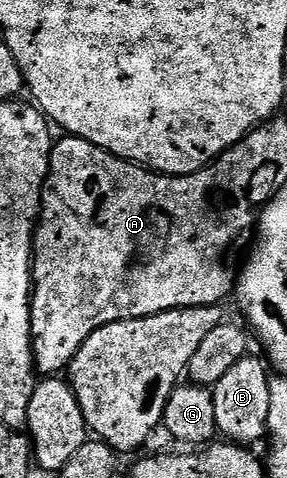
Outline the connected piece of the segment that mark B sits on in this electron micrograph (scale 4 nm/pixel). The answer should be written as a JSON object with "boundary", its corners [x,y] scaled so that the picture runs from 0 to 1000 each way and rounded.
{"boundary":[[[861,743],[833,751],[833,759],[819,759],[819,768],[805,768],[805,776],[791,776],[791,785],[777,785],[777,793],[763,793],[763,801],[739,808],[760,908],[787,925],[857,935],[878,933],[878,923],[895,923],[906,914],[913,921],[934,908],[930,868],[944,860],[944,780],[906,745],[882,745]]]}

